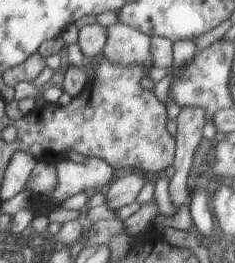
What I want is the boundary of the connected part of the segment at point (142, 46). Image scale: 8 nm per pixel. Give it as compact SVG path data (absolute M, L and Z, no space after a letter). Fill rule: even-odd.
M117 22L106 28L106 45L102 53L115 64L145 64L146 72L149 73L153 69L149 47L150 38L144 32Z

